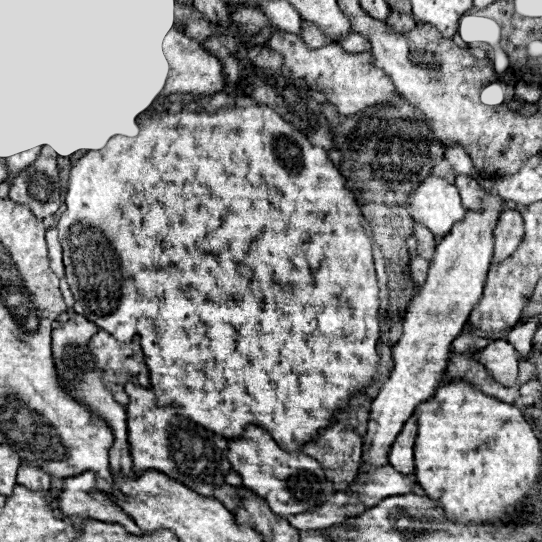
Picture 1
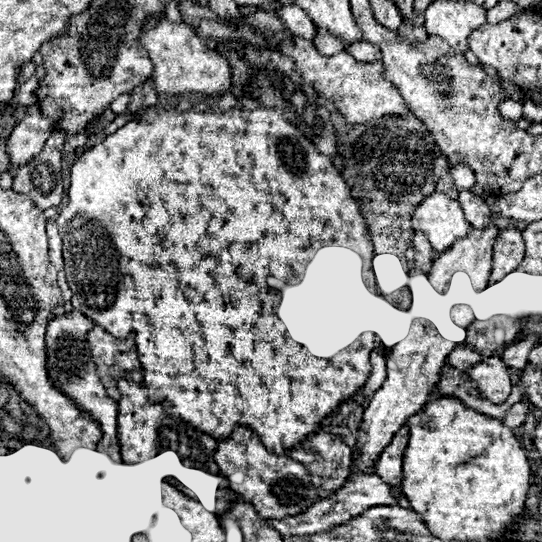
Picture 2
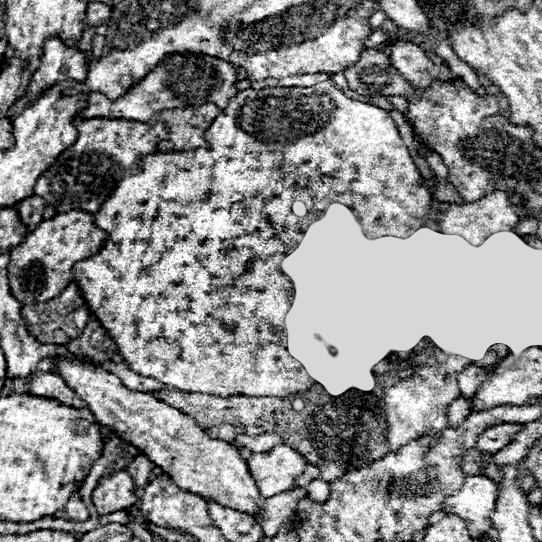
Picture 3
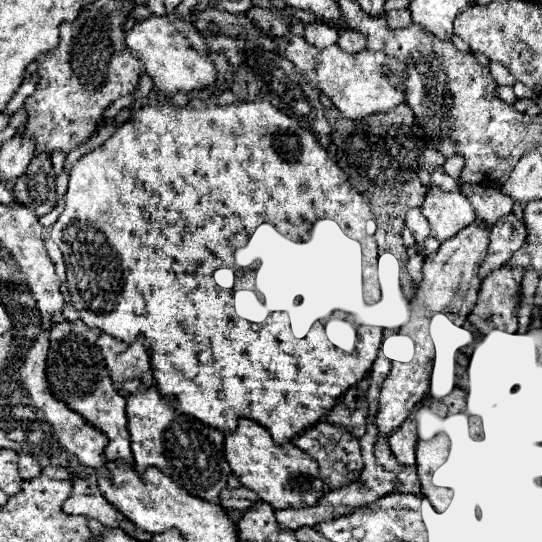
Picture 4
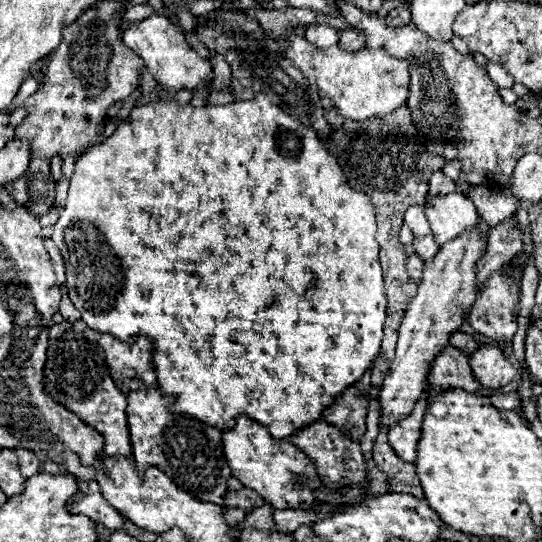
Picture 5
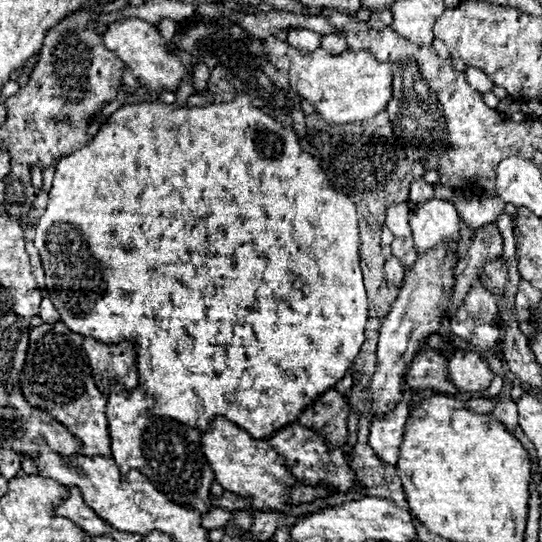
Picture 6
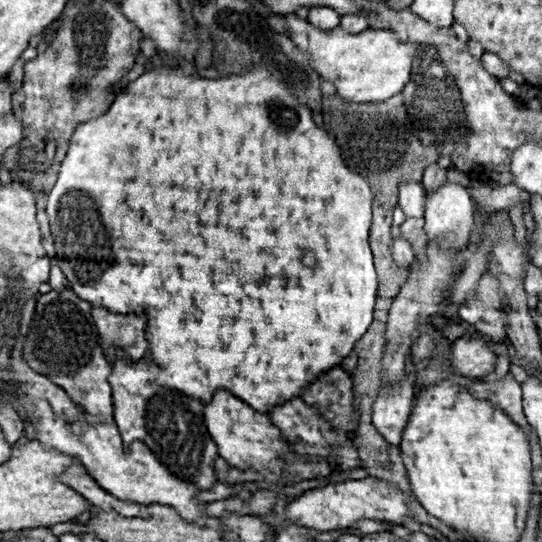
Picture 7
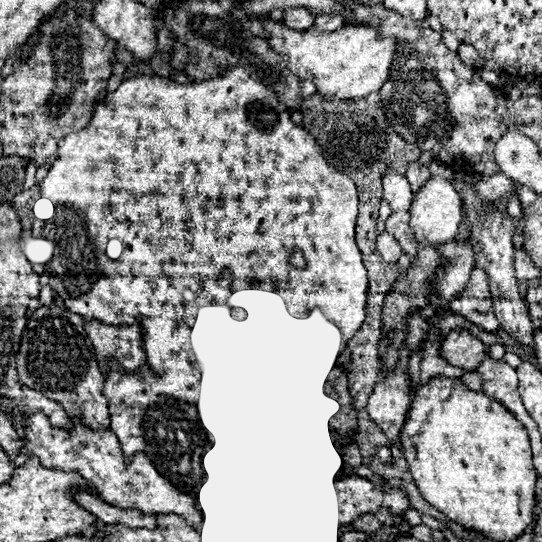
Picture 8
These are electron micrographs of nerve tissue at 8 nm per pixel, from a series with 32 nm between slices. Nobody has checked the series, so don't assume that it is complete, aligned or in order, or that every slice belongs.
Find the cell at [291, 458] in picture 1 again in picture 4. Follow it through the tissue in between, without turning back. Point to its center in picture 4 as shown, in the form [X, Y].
[288, 479]

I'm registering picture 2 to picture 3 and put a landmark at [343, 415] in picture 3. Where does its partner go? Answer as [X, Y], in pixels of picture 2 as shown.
[382, 164]

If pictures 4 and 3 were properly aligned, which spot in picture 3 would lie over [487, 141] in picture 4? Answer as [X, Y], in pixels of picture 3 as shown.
[335, 525]

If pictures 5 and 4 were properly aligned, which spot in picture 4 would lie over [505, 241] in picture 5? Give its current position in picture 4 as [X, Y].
[505, 241]

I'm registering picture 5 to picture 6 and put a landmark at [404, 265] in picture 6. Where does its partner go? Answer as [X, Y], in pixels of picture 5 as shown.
[423, 261]

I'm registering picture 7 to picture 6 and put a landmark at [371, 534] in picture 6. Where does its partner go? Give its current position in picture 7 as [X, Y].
[371, 515]

